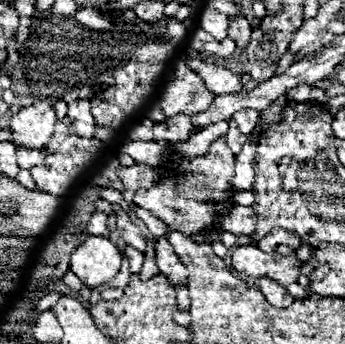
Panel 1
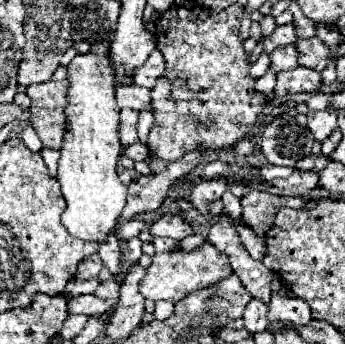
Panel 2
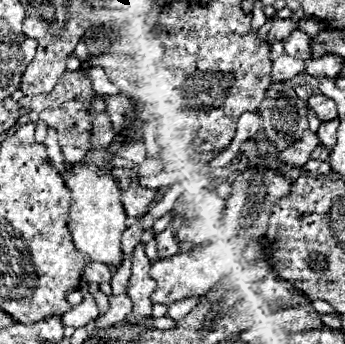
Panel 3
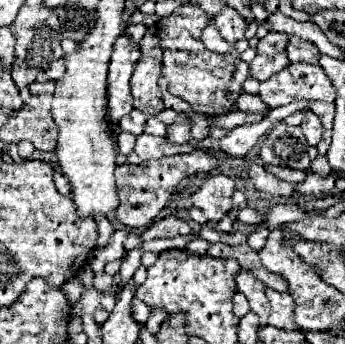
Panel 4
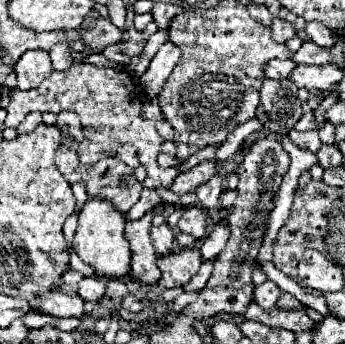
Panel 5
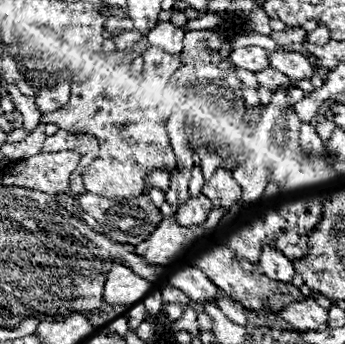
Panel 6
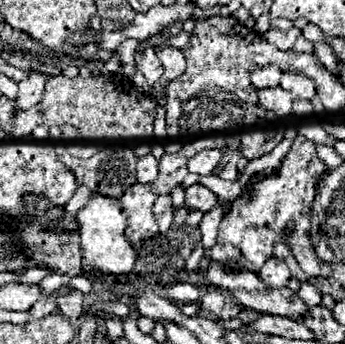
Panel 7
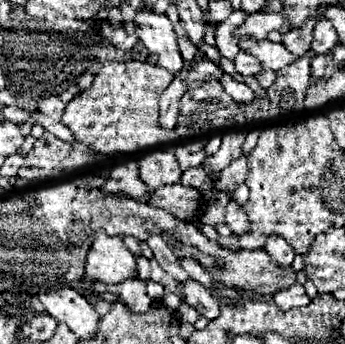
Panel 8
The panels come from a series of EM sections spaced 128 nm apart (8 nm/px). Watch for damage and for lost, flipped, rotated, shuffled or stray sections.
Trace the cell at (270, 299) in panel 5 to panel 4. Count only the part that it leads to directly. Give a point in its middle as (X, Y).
(248, 329)

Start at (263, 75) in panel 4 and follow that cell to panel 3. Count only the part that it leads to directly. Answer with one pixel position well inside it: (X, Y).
(298, 45)

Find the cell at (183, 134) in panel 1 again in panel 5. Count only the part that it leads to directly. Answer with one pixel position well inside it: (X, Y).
(209, 195)

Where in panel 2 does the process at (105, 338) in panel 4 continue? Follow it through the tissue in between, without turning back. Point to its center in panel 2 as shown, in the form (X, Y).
(128, 317)

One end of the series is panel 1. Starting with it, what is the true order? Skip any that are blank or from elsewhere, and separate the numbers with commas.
1, 8, 6, 7, 5, 3, 2, 4

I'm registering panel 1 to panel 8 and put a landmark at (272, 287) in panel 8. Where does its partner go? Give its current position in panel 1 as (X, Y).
(263, 289)

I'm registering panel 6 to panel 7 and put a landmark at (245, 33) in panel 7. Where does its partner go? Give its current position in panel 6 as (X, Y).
(243, 21)

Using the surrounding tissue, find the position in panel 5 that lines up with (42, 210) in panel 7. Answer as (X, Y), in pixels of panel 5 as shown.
(42, 225)

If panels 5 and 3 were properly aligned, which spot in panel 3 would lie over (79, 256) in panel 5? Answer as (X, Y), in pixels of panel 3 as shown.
(82, 263)

